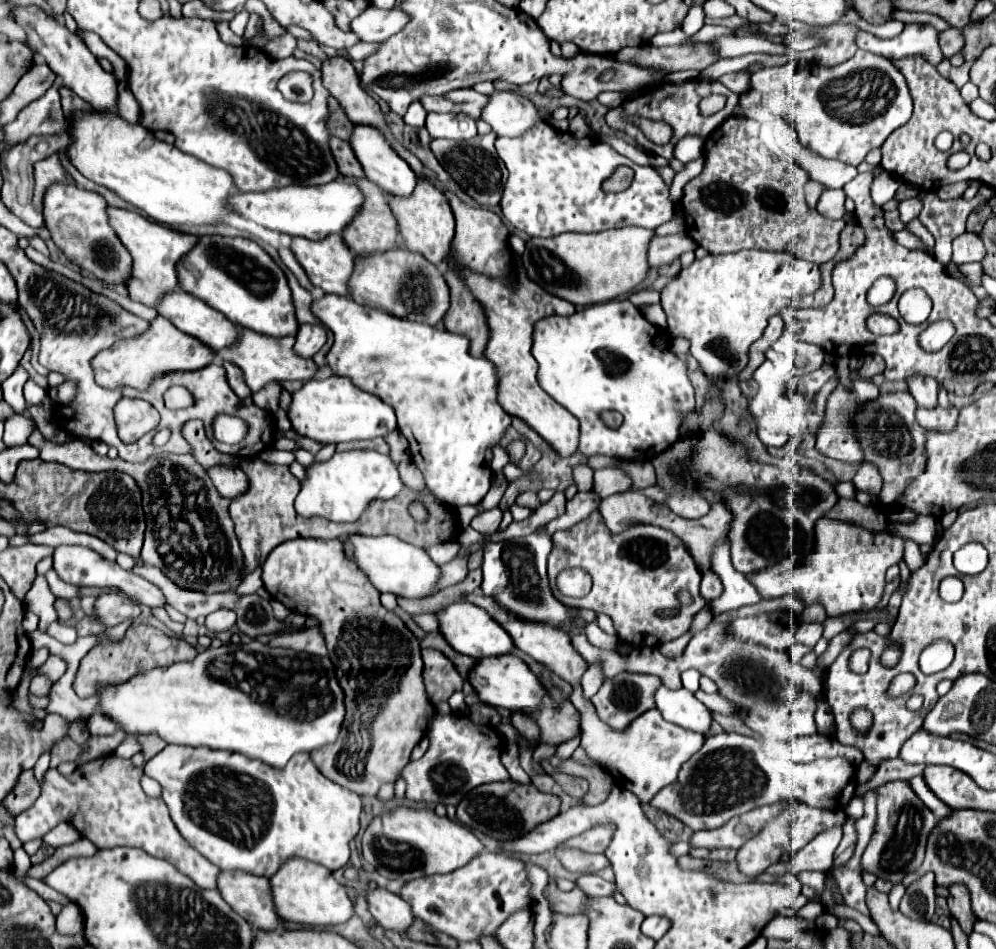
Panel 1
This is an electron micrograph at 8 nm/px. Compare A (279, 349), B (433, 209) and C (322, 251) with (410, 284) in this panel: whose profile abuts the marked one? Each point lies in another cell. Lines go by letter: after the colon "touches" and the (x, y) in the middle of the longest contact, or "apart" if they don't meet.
A: apart
B: touches (422, 256)
C: touches (351, 278)

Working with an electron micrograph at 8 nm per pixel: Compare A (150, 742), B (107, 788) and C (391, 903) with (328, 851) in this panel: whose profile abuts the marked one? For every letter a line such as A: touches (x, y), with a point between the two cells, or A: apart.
A: touches (156, 754)
B: touches (185, 839)
C: apart

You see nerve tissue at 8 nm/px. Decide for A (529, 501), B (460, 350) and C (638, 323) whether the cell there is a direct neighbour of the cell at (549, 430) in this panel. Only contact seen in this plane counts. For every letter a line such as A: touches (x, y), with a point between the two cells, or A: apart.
A: apart
B: touches (497, 386)
C: touches (539, 383)

